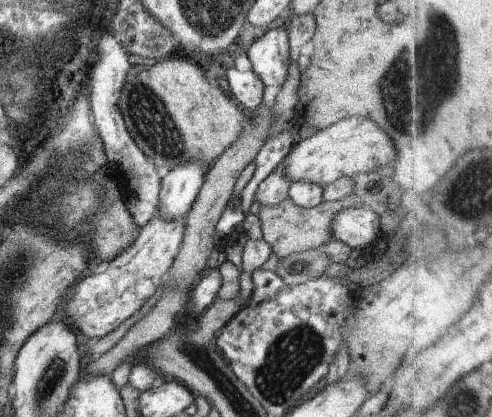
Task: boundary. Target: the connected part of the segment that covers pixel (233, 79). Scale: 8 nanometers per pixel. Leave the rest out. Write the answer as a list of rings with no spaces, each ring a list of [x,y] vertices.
[[[234,67],[226,71],[226,81],[229,85],[229,92],[237,104],[241,104],[245,110],[257,110],[262,104],[264,84],[261,79],[252,71],[239,71]]]

